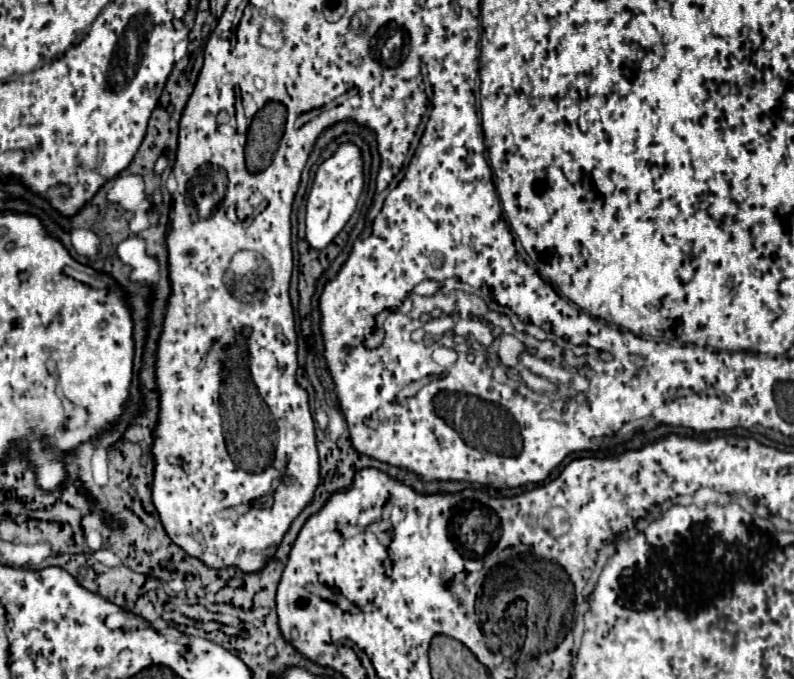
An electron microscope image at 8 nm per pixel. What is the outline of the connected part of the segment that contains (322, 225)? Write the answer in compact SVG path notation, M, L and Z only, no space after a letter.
M352 143L340 145L338 151L318 167L314 185L306 201L306 239L312 249L316 251L326 249L332 243L332 239L344 229L344 225L348 223L350 215L356 209L362 185L364 185L362 157L358 147Z

